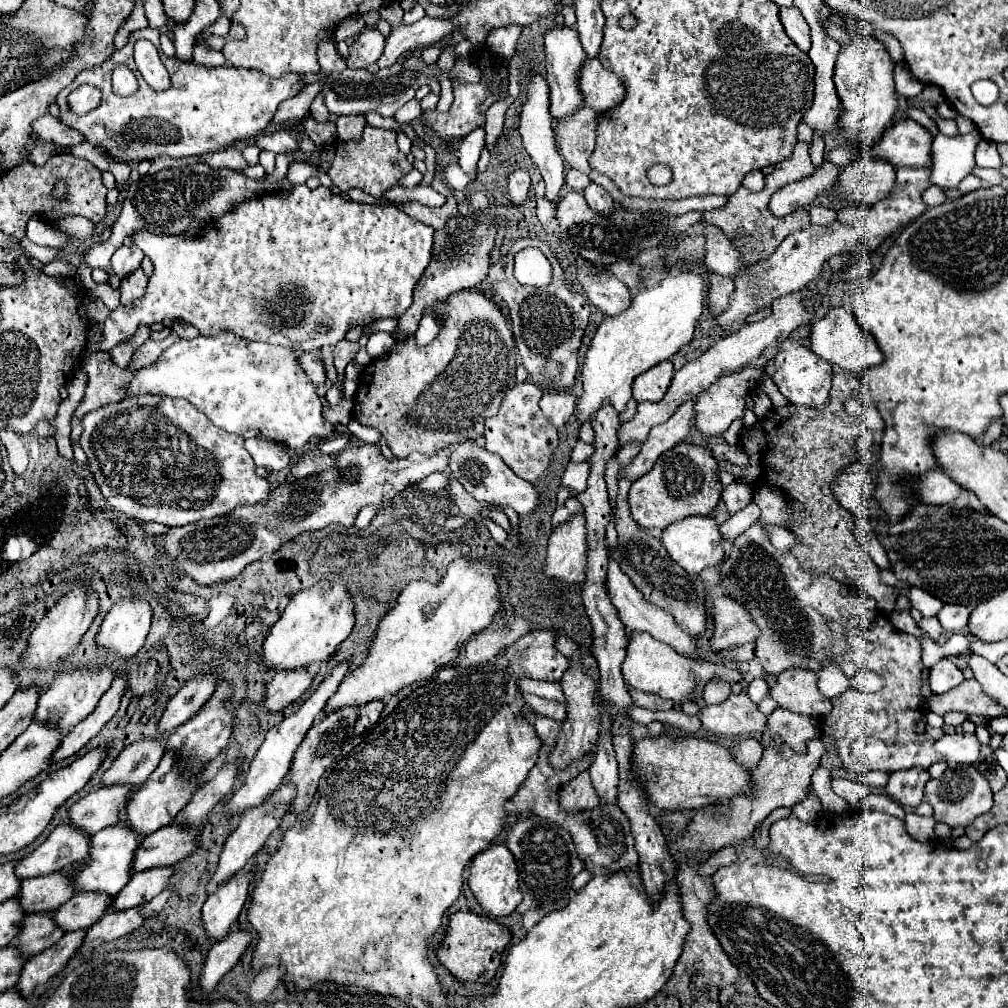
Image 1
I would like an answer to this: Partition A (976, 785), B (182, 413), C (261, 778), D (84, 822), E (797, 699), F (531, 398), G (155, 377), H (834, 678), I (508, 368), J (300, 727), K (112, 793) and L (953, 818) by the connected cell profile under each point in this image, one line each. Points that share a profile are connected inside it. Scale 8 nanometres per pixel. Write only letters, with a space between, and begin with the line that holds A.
A L
B
C J
D K
E
F
G
H
I

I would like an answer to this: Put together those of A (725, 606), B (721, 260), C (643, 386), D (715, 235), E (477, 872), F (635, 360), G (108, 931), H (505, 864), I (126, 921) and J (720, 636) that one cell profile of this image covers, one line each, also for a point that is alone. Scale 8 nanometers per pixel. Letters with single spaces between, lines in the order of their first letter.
A J
B D
C
E H
F
G I

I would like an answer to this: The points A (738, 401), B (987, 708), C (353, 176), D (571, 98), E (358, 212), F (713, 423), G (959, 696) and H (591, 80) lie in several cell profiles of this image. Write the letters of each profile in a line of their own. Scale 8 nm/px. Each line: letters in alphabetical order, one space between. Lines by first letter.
A F
B G
C
D
E
H

